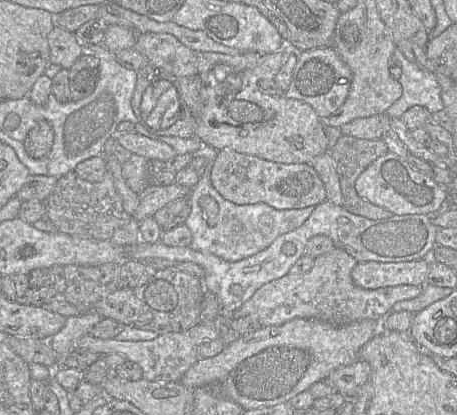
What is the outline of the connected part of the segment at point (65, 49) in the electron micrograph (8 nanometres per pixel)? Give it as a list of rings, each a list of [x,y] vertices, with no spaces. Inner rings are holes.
[[[55,26],[47,36],[50,63],[69,70],[75,61],[83,54],[83,47],[79,45],[73,33]]]

